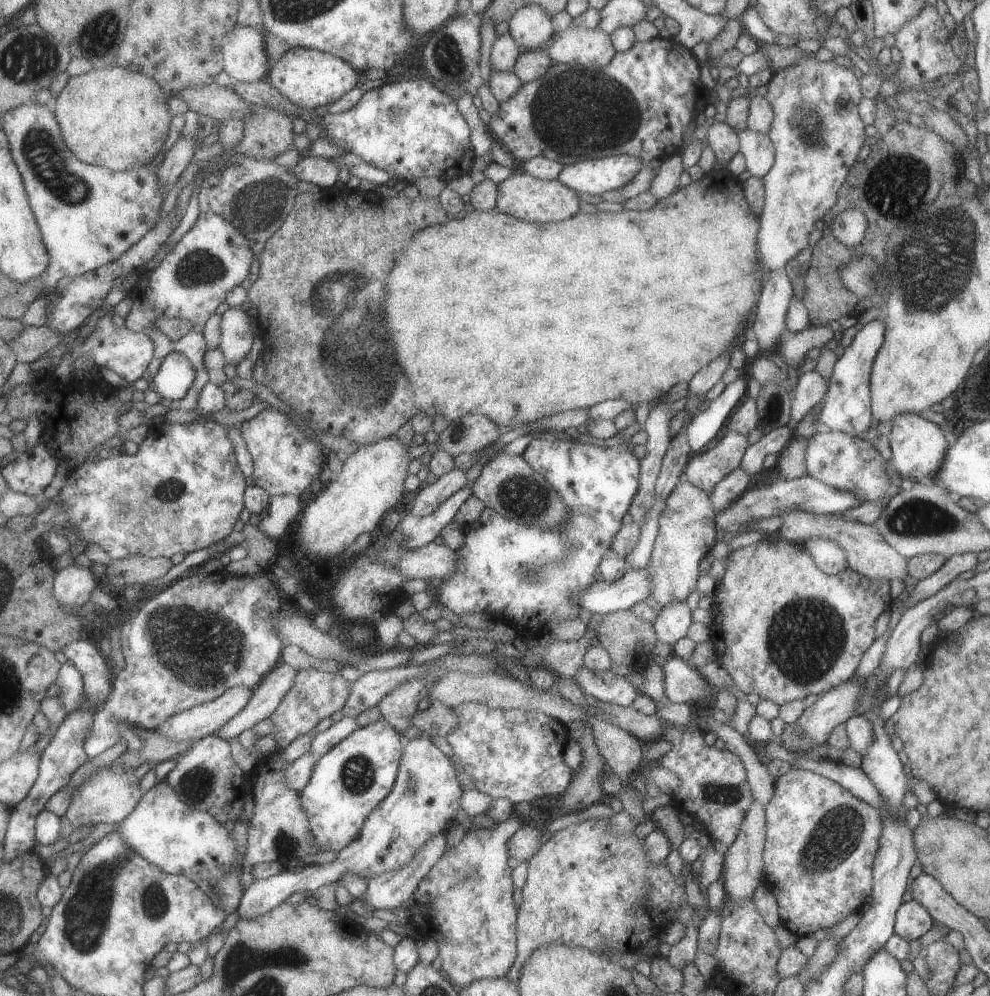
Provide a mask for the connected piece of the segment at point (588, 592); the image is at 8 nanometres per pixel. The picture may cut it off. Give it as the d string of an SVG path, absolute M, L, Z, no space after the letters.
M646 567L627 568L624 575L614 582L596 580L576 599L580 609L591 614L605 614L630 609L633 604L650 596L651 587Z

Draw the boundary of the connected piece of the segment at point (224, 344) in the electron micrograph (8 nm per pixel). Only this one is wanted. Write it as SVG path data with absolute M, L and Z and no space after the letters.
M241 306L231 307L222 315L220 350L225 362L239 364L251 348L254 332L251 330L249 313Z

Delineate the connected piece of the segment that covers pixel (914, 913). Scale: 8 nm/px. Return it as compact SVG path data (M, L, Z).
M916 900L901 903L894 914L894 932L903 940L919 939L933 926L932 916Z

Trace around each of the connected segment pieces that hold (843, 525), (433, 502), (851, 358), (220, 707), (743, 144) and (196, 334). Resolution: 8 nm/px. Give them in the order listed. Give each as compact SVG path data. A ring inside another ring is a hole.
M789 511L779 515L782 518L782 533L786 540L803 545L808 538L825 537L834 540L846 554L846 563L853 572L870 579L883 579L886 581L895 578L903 584L913 586L917 581L910 577L906 569L906 558L903 558L892 546L889 546L882 534L871 525L862 525L845 519L838 514L818 515L805 511Z
M453 468L449 473L437 477L433 484L423 484L416 491L413 507L409 510L415 517L432 514L451 494L466 486L465 470Z
M877 317L875 320L863 325L857 331L849 347L834 364L828 389L824 396L825 402L818 414L818 420L823 430L839 431L851 436L865 432L873 426L870 413L870 370L884 339L886 326L884 320Z
M238 685L215 700L197 705L169 718L160 733L174 741L201 740L222 729L251 698L254 688Z
M745 128L737 131L739 151L746 164L745 175L762 178L774 161L772 142L767 135Z
M201 212L196 223L182 236L170 252L167 252L159 266L150 272L143 272L142 279L148 279L145 296L139 312L145 318L135 318L135 310L127 318L127 326L138 333L147 333L155 343L154 359L148 372L154 378L158 375L165 357L172 352L180 352L189 357L195 366L198 377L184 399L169 400L162 397L161 404L168 409L199 412L201 392L209 384L209 372L205 366L205 352L209 350L204 330L206 322L217 312L217 308L227 300L227 292L239 286L247 274L253 252L237 227L215 213ZM157 318L185 318L191 324L191 330L178 341L168 338L157 326Z

